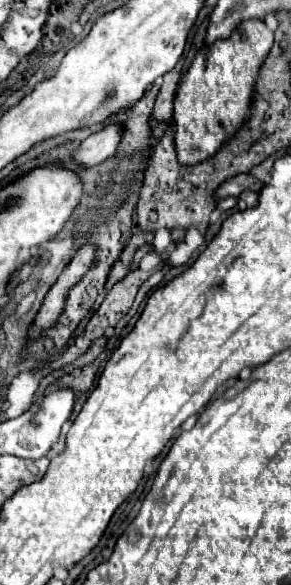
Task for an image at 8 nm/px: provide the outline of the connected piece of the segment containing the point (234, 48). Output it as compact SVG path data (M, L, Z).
M259 18L241 22L229 38L215 40L211 46L201 44L201 48L197 50L189 70L183 74L179 88L177 88L177 94L175 94L175 114L173 114L175 124L177 124L177 128L175 128L175 150L177 150L177 158L179 158L181 164L203 162L205 158L215 154L215 150L219 150L221 144L227 138L231 138L231 134L237 132L237 128L241 126L241 122L249 114L255 78L257 78L257 72L259 72L263 60L267 58L271 46L273 46L273 32Z

